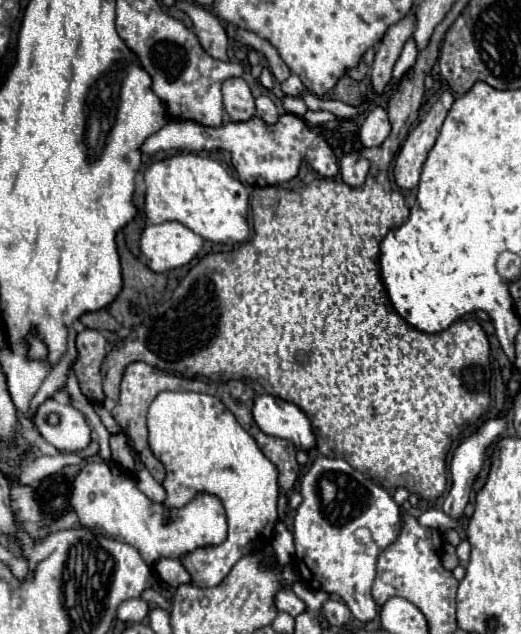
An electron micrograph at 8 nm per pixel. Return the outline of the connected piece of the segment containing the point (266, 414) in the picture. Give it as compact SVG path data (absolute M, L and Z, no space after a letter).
M258 395L254 403L254 419L260 431L272 437L290 441L296 449L314 449L316 437L308 415L284 399L272 395Z

